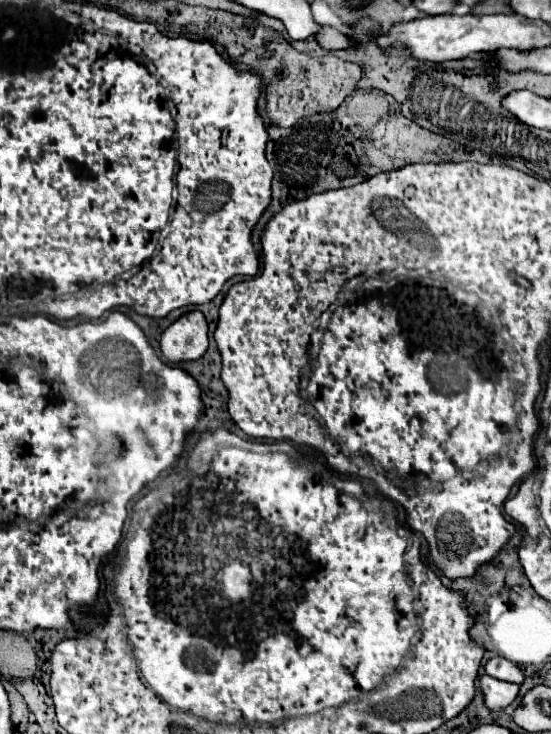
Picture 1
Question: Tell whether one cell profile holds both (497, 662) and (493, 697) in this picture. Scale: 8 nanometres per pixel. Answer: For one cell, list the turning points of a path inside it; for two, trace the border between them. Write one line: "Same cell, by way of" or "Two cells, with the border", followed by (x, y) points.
Two cells, with the border (486, 674), (488, 676), (491, 676), (492, 678), (503, 680), (504, 682), (513, 682), (520, 685)

